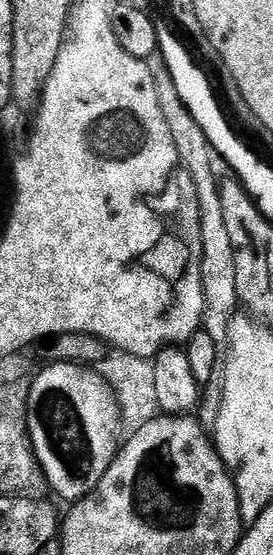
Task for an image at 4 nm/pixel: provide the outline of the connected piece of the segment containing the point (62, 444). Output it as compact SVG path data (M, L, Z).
M56 363L46 366L46 371L41 371L30 382L27 387L27 402L25 412L27 413L27 438L33 443L33 452L37 454L37 464L41 466L41 471L45 475L45 480L49 482L50 492L54 496L58 495L61 499L69 499L68 501L76 501L78 499L86 499L88 495L96 492L99 481L103 481L103 477L107 473L107 469L117 457L119 450L119 433L121 429L121 413L114 402L113 391L103 377L96 374L92 366L81 366L75 363Z

